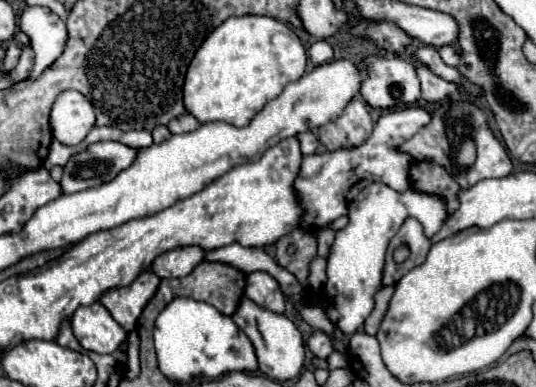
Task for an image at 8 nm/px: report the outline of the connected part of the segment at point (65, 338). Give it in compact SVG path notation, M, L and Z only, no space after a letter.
M62 321L60 325L60 331L58 331L58 337L56 337L56 343L62 345L62 347L68 347L68 349L74 349L74 351L84 351L80 347L80 343L76 341L76 337L72 335L72 329L70 329L70 321Z

